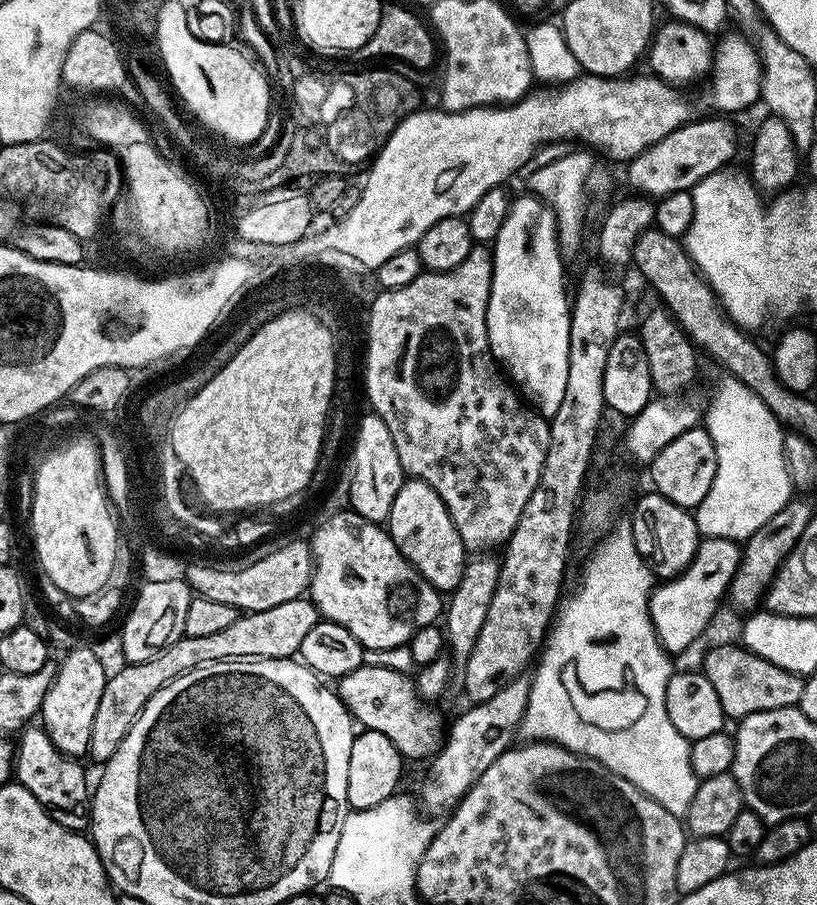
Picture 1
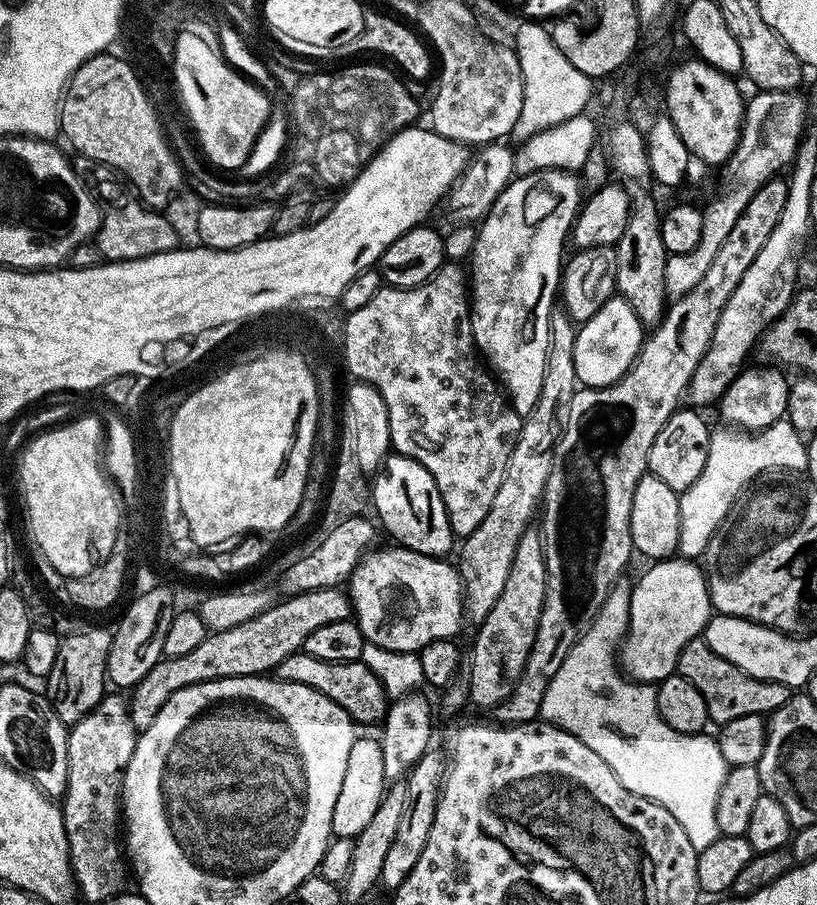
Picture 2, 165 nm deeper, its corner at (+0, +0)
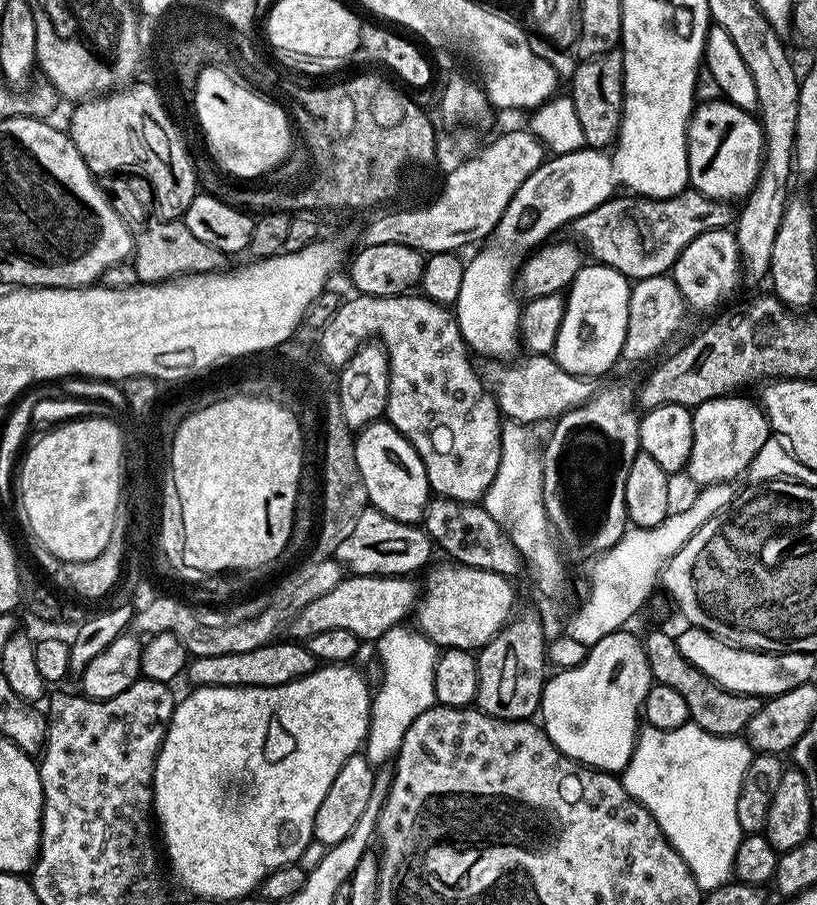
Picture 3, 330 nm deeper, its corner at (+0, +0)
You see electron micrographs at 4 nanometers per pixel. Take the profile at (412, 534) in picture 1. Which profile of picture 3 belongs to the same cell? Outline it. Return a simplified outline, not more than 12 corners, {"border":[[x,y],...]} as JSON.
{"border":[[387,419],[355,433],[371,507],[420,524],[422,458]]}

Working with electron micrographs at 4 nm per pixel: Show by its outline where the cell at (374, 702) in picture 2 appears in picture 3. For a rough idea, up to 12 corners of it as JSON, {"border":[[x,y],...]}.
{"border":[[307,643],[189,659],[197,688],[277,688],[316,671]]}

